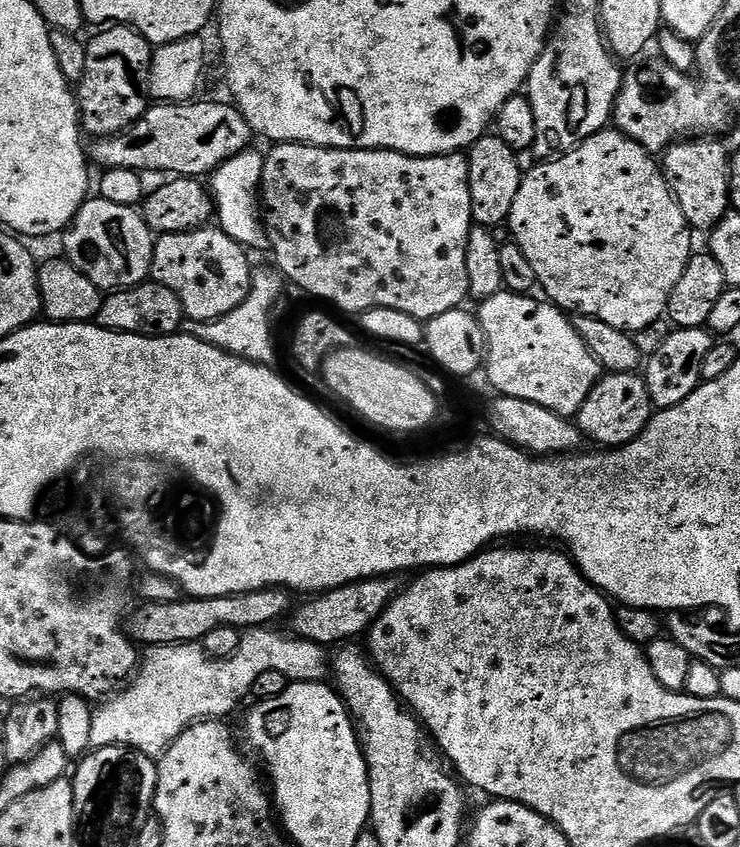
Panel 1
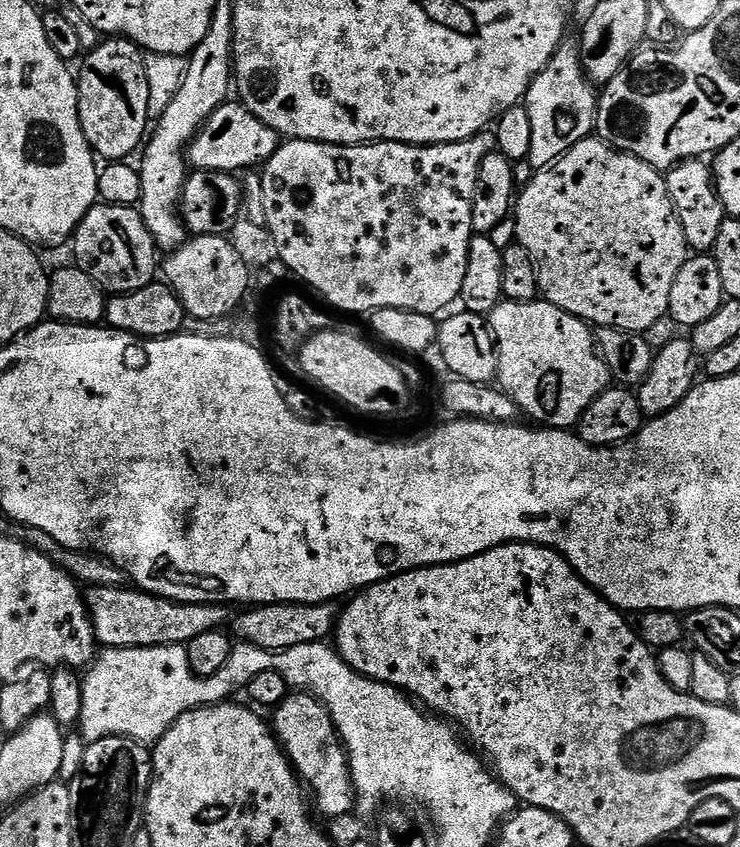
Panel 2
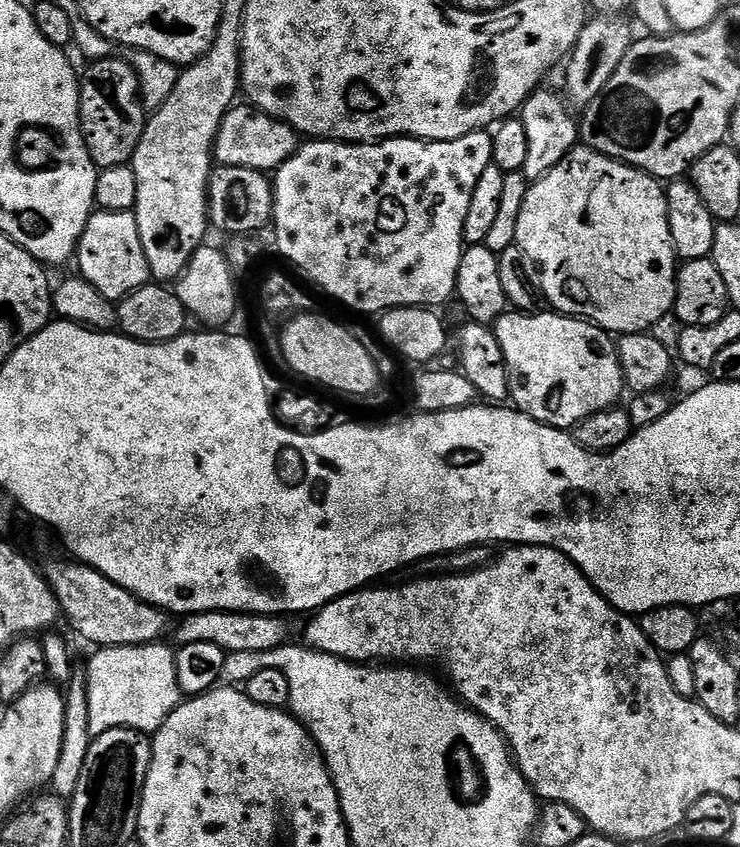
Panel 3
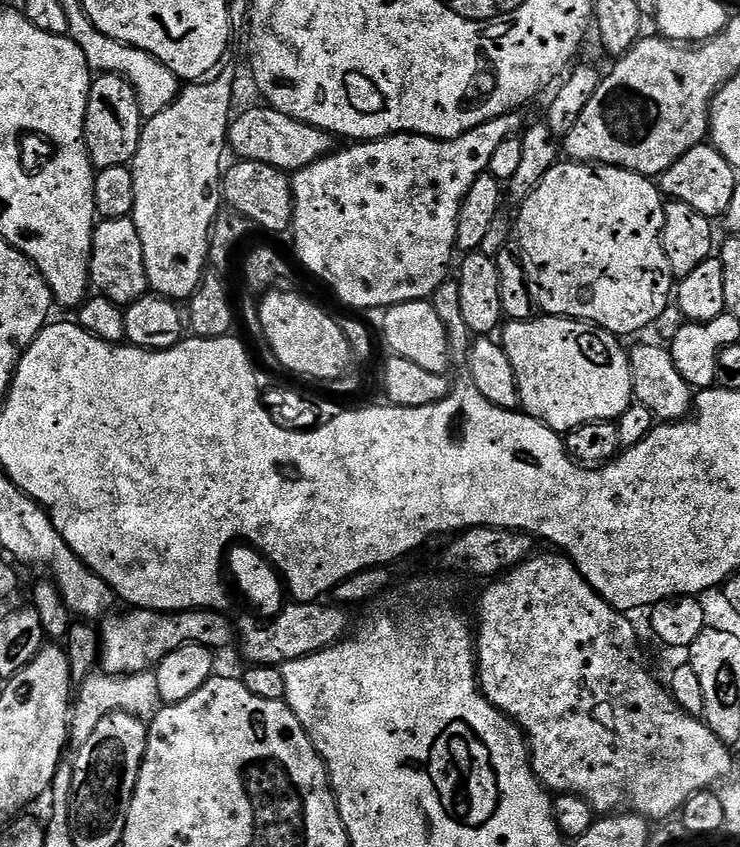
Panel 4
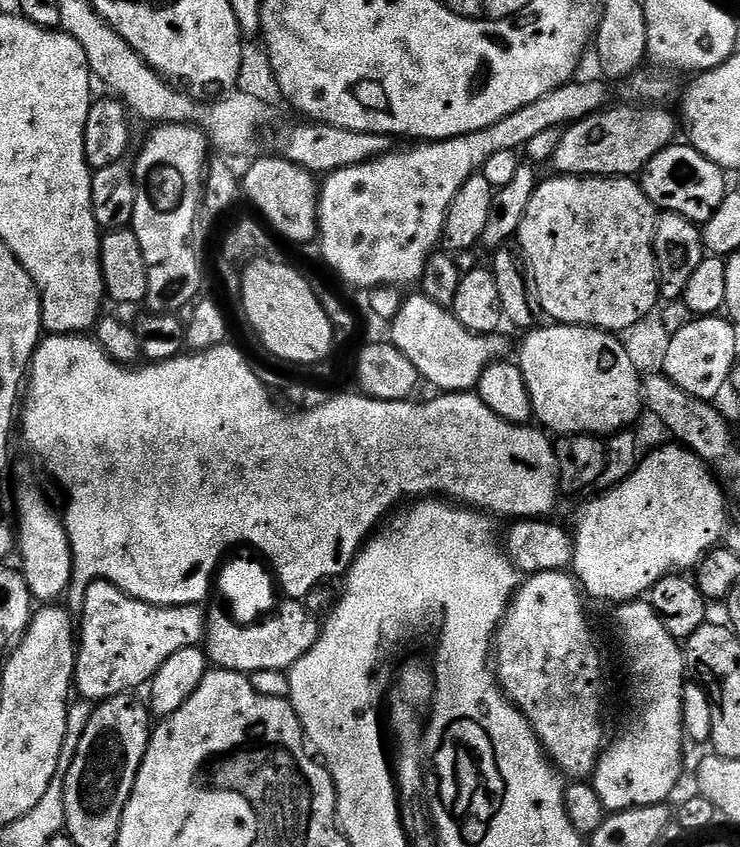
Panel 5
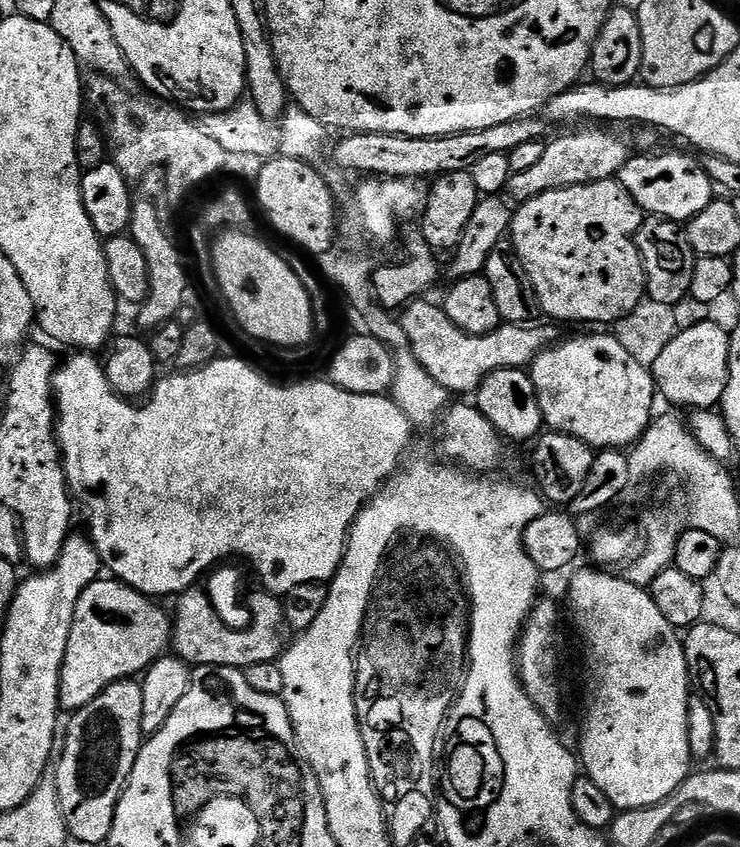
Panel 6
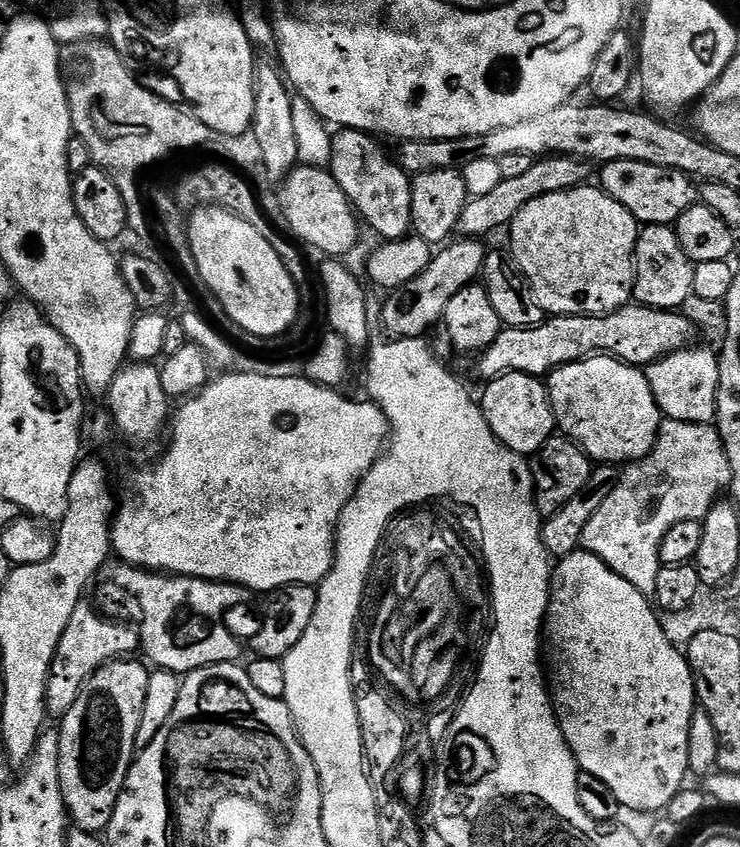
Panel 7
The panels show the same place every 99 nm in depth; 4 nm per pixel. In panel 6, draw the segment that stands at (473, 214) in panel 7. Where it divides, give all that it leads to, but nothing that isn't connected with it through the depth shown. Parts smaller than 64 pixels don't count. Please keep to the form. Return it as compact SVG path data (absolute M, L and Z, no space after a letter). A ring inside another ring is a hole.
M584 126L581 132L572 132L569 136L560 136L557 140L548 140L544 146L541 160L530 170L513 172L508 179L507 195L517 205L538 198L547 192L562 190L570 186L593 184L619 177L622 166L628 161L630 149L620 136L612 132L603 132L600 126Z

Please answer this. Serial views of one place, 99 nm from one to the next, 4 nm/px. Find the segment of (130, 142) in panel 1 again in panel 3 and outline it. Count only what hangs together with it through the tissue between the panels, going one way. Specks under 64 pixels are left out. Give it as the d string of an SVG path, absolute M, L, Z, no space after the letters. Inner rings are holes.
M240 103L229 108L222 118L216 135L215 163L220 166L242 166L265 174L275 173L276 169L281 168L300 147L301 133L288 125L285 120L274 118L247 103Z

